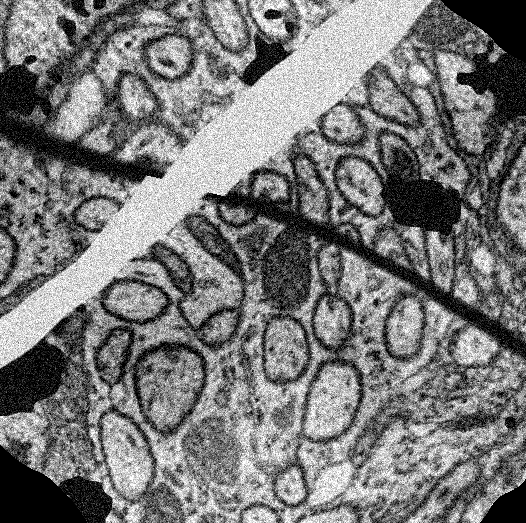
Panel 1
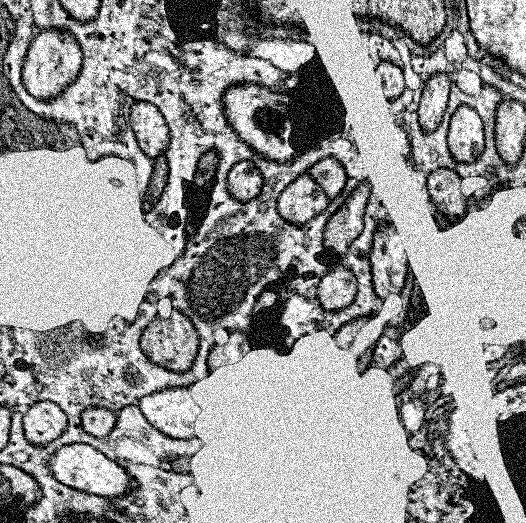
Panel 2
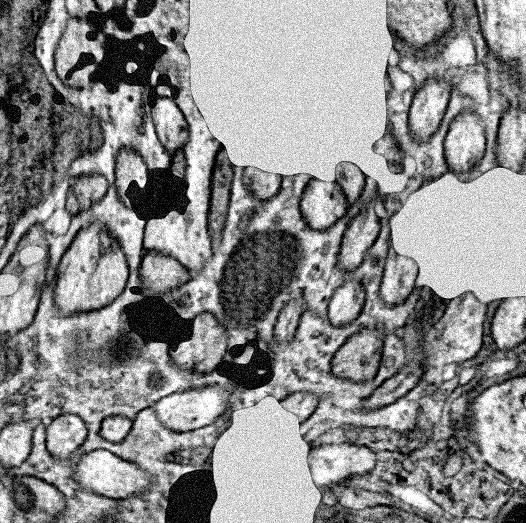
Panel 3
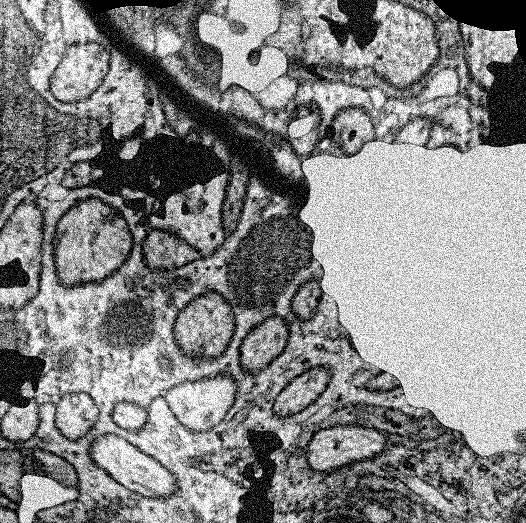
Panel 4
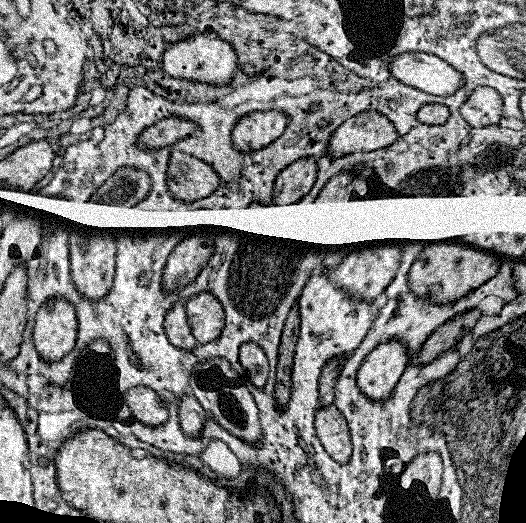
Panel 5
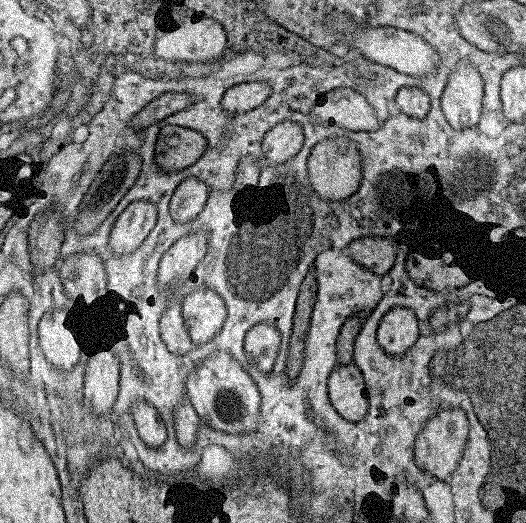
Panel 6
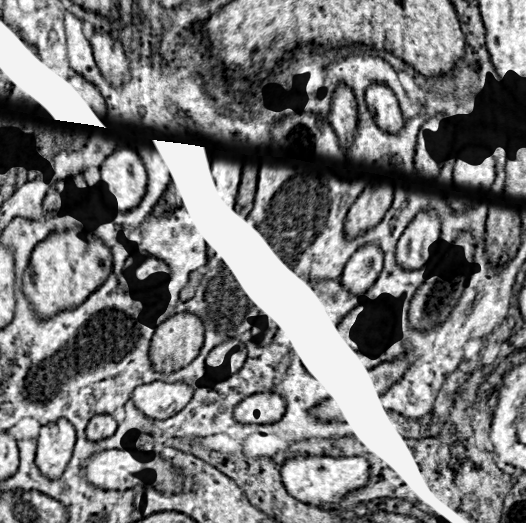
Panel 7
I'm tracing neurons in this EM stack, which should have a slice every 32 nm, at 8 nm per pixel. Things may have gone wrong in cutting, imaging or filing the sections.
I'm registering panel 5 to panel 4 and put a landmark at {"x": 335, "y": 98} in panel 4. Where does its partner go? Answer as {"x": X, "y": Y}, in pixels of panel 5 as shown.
{"x": 167, "y": 440}

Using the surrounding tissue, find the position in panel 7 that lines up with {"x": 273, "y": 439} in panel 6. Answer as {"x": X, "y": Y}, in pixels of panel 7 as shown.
{"x": 250, "y": 118}

